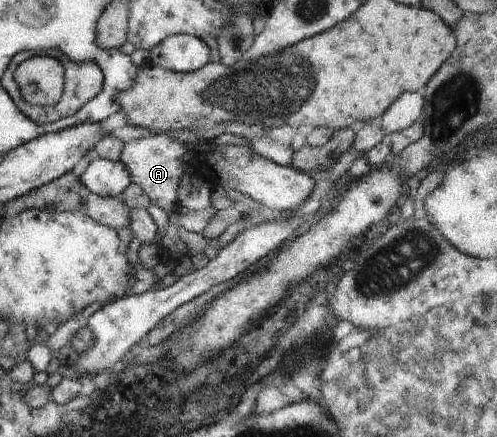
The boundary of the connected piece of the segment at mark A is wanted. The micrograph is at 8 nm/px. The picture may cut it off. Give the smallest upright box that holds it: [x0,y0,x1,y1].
[119,133,202,216]

